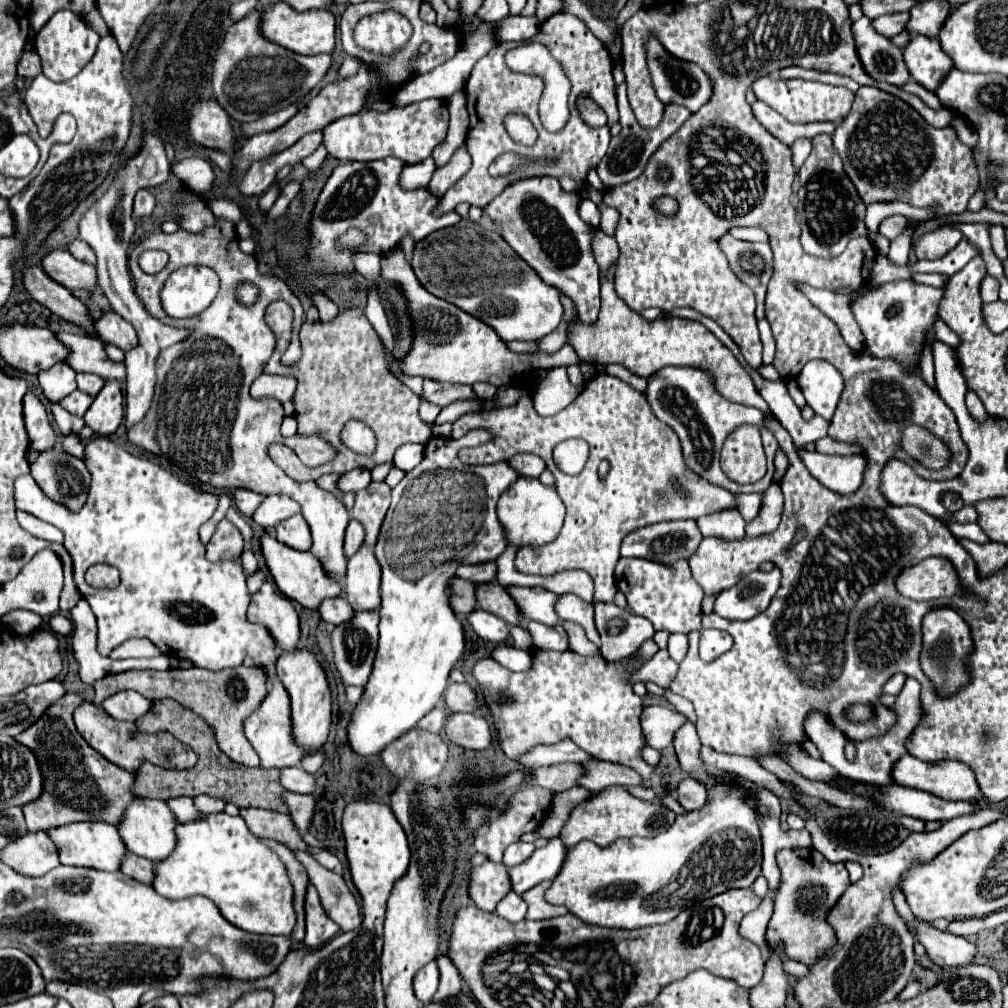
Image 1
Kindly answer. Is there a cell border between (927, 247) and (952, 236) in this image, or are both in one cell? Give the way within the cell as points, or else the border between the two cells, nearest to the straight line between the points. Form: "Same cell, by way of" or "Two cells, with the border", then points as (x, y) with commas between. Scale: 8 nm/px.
Same cell, by way of (940, 239)

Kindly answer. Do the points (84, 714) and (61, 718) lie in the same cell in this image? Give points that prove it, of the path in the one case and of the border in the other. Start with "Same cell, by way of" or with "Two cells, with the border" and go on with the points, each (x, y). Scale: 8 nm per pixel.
Two cells, with the border (83, 699), (72, 714), (82, 740), (85, 740), (95, 751), (101, 753), (111, 763), (115, 763), (115, 765), (134, 774)

